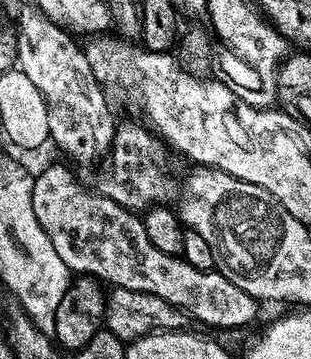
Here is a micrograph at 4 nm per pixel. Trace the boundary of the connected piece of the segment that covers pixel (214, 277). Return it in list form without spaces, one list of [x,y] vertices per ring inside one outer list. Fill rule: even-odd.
[[[49,165],[42,173],[36,174],[32,206],[39,226],[46,231],[47,238],[51,239],[59,257],[74,274],[96,277],[109,287],[130,288],[148,295],[157,295],[189,314],[194,322],[218,325],[218,330],[221,331],[246,327],[257,317],[257,298],[235,287],[235,283],[231,283],[222,273],[191,267],[184,256],[172,257],[159,251],[159,247],[153,246],[151,239],[147,239],[144,220],[134,210],[123,208],[106,197],[104,192],[92,193],[91,190],[84,189],[80,179],[65,165]]]

